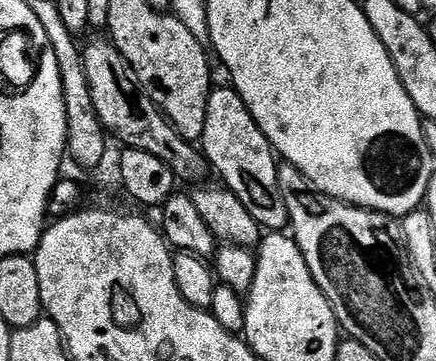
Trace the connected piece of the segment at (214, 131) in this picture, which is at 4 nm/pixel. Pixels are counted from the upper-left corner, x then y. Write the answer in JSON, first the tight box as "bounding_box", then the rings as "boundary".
{"bounding_box":[200,86,289,233],"boundary":[[[233,86],[214,87],[208,97],[208,109],[204,117],[204,133],[200,150],[209,166],[218,170],[217,178],[229,187],[232,194],[252,213],[258,226],[270,233],[278,233],[289,224],[288,209],[284,197],[280,197],[278,184],[279,160],[268,137],[256,125],[248,113],[240,93]]]}

